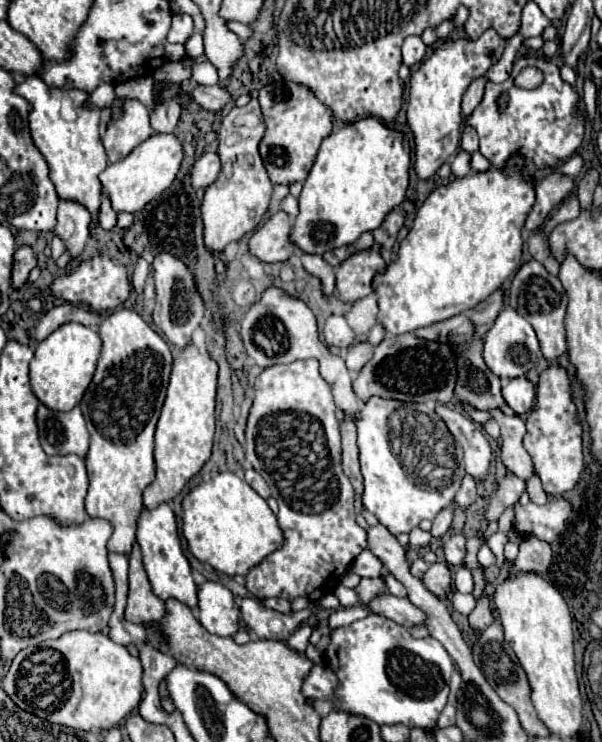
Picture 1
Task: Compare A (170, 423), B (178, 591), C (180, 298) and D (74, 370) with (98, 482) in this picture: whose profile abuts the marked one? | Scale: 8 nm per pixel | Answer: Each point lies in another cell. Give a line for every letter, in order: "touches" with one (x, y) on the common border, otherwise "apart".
A: touches (155, 428)
B: touches (136, 525)
C: touches (161, 335)
D: touches (95, 366)

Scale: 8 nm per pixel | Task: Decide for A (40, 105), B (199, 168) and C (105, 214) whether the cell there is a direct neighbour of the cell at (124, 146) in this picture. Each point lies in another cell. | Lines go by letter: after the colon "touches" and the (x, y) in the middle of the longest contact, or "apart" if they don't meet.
A: touches (102, 142)
B: apart
C: apart

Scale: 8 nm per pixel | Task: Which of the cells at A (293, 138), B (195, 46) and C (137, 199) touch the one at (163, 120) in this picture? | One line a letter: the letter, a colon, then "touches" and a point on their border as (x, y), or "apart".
A: apart
B: apart
C: touches (165, 133)

